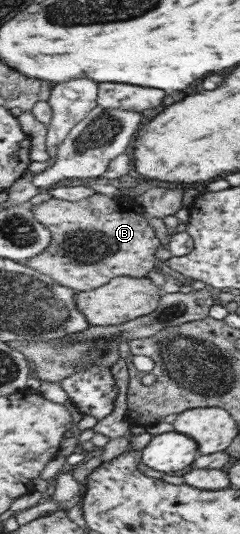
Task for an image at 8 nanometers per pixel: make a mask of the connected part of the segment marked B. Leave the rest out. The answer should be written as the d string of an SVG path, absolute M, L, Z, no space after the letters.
M95 193L79 201L52 197L37 206L26 205L47 228L53 228L53 244L49 244L49 252L45 254L47 258L53 256L51 260L55 260L55 264L63 264L63 270L39 270L39 272L51 276L59 284L77 291L92 291L105 286L119 276L145 278L149 276L151 270L155 270L157 250L161 248L161 240L155 228L149 224L148 214L143 205L136 200L126 198L124 194L113 197Z

